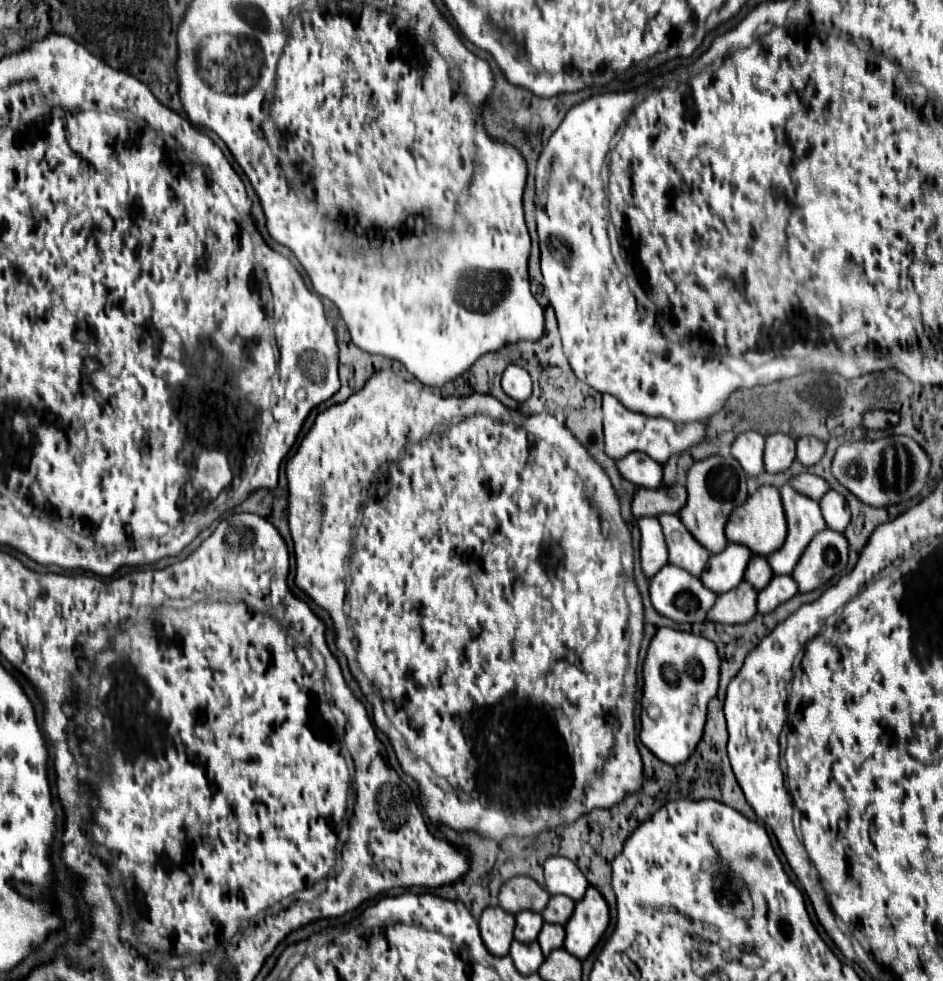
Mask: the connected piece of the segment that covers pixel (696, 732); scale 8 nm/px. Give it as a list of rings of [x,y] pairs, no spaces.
[[[660,628],[652,638],[644,660],[640,740],[662,762],[670,766],[684,764],[700,744],[706,724],[706,706],[718,690],[720,662],[718,650],[708,638],[674,628]]]

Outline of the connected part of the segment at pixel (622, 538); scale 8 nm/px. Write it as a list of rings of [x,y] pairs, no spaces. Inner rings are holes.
[[[376,370],[362,390],[316,416],[316,422],[302,440],[298,452],[286,464],[288,526],[296,550],[294,582],[330,614],[336,630],[336,646],[346,656],[352,676],[362,690],[364,672],[370,682],[368,698],[372,700],[378,696],[382,702],[378,704],[380,710],[374,714],[374,722],[388,736],[403,772],[418,783],[422,806],[432,824],[448,826],[456,832],[476,832],[484,838],[494,838],[496,842],[502,842],[506,836],[536,838],[540,832],[548,830],[550,824],[568,826],[574,818],[588,814],[592,808],[612,808],[628,794],[638,792],[644,782],[644,766],[634,730],[634,696],[640,642],[644,636],[644,606],[634,580],[632,534],[620,516],[620,500],[616,490],[612,490],[606,470],[590,458],[586,446],[582,446],[572,434],[562,442],[562,450],[552,444],[554,440],[546,440],[546,418],[551,415],[522,416],[504,406],[498,398],[484,394],[448,398],[454,400],[444,400],[426,386],[408,382],[392,370]],[[474,412],[492,418],[464,418]],[[326,520],[330,520],[328,536]],[[464,738],[468,738],[470,744],[464,744]],[[508,758],[520,758],[520,782],[518,770]]]

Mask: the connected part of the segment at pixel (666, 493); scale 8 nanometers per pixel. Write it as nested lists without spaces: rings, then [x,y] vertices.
[[[682,484],[660,486],[656,490],[638,488],[632,502],[632,514],[634,518],[660,516],[664,512],[678,514],[686,504],[686,498],[688,498],[688,492],[686,492],[686,486]]]

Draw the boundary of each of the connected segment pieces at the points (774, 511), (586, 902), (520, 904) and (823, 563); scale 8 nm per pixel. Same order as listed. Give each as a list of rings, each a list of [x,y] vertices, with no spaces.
[[[760,486],[742,506],[738,506],[726,524],[726,538],[740,542],[752,550],[752,554],[768,556],[786,540],[786,514],[782,510],[780,490],[774,486]]]
[[[588,886],[582,900],[576,902],[574,914],[566,924],[564,948],[580,960],[586,960],[604,936],[610,924],[610,908],[594,886]]]
[[[514,876],[504,882],[500,890],[500,908],[508,910],[510,914],[518,914],[522,910],[542,912],[550,894],[530,876]]]
[[[830,528],[814,536],[796,564],[792,578],[798,582],[800,592],[810,592],[826,584],[834,574],[848,564],[848,540]]]

